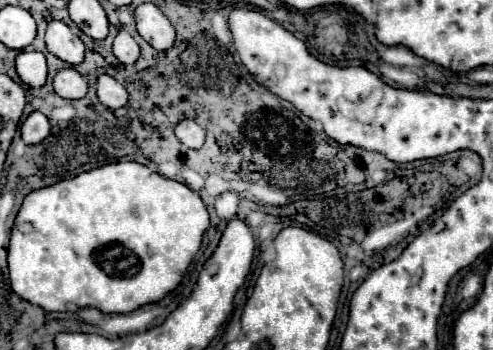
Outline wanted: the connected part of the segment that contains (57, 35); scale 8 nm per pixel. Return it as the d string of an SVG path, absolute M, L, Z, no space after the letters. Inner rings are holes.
M50 21L46 29L46 47L58 59L68 65L78 65L84 61L84 43L72 33L72 29L62 21Z

